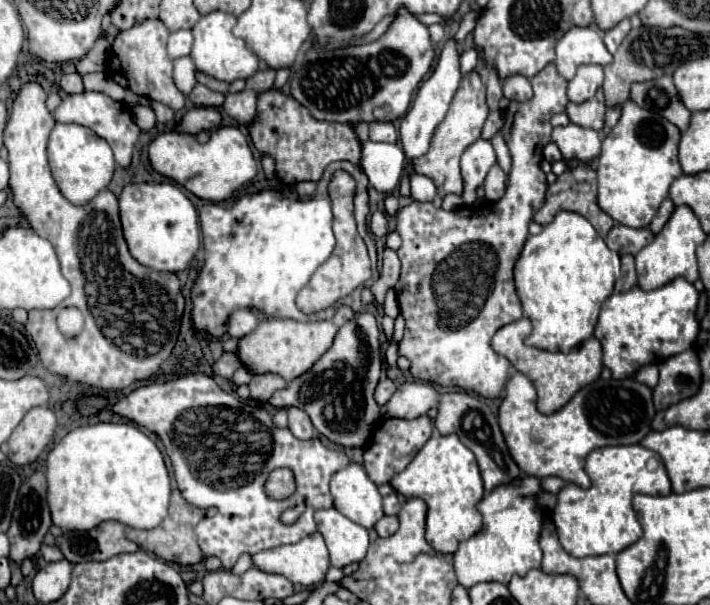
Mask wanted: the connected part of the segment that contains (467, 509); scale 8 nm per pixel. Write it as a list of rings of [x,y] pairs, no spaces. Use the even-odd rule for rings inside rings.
[[[457,435],[431,437],[405,471],[391,479],[391,485],[401,495],[417,495],[429,507],[425,539],[437,553],[455,553],[459,543],[477,535],[483,527],[477,501],[483,497],[483,479],[475,455],[459,441]]]

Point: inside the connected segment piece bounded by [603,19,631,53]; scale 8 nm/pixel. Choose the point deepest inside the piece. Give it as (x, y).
(613, 37)

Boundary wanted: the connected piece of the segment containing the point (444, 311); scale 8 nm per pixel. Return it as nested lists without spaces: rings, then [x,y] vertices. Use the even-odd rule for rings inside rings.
[[[549,63],[545,69],[541,69],[533,79],[533,99],[525,103],[511,103],[503,115],[503,137],[511,151],[513,165],[507,181],[505,195],[495,201],[493,205],[485,209],[471,209],[467,205],[455,209],[455,211],[443,211],[437,209],[433,203],[419,203],[413,201],[411,205],[399,209],[397,213],[397,231],[403,239],[397,255],[401,259],[401,281],[397,285],[397,301],[399,309],[405,317],[405,335],[399,343],[399,353],[405,355],[411,361],[411,375],[421,381],[431,381],[447,387],[459,387],[465,391],[475,391],[481,397],[499,397],[501,389],[505,387],[507,375],[509,375],[509,361],[501,355],[497,355],[489,341],[493,333],[523,317],[521,301],[515,291],[513,283],[513,265],[517,255],[523,249],[523,243],[527,239],[527,227],[533,219],[533,209],[543,205],[545,199],[545,173],[541,171],[541,159],[543,159],[543,145],[551,141],[551,115],[563,113],[567,99],[567,79],[563,79],[555,65]],[[441,267],[445,273],[445,281],[435,281],[433,275]]]

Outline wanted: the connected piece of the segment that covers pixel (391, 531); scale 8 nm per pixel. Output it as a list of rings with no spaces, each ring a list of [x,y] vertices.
[[[383,517],[377,521],[375,525],[375,531],[379,533],[379,537],[385,537],[385,535],[395,535],[397,533],[397,527],[399,527],[399,521],[397,517]]]

